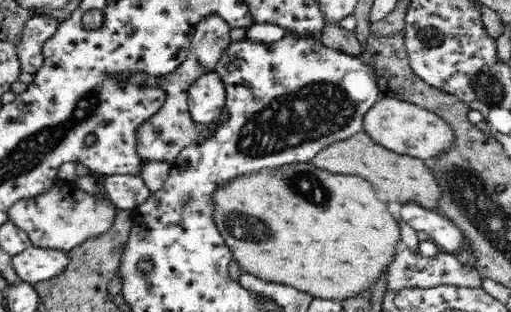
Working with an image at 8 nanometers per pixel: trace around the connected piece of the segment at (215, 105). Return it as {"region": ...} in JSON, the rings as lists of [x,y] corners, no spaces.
{"region":[[[216,71],[198,77],[189,88],[187,105],[197,123],[216,124],[225,103],[225,84]]]}

